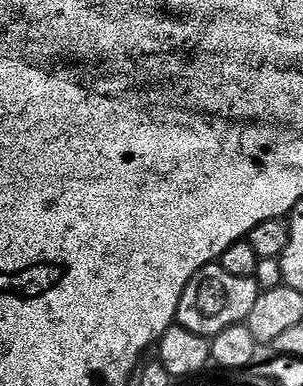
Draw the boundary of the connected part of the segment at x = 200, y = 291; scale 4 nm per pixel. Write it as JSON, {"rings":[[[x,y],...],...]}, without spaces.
{"rings":[[[210,263],[207,267],[200,268],[188,281],[180,297],[177,326],[207,337],[224,333],[224,329],[230,329],[232,325],[245,323],[259,294],[259,285],[253,278],[232,277],[232,273],[224,273],[218,263]]]}

